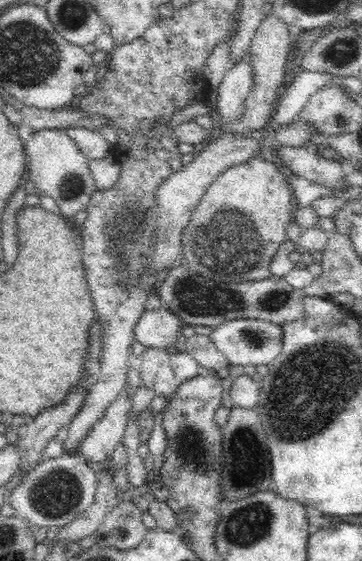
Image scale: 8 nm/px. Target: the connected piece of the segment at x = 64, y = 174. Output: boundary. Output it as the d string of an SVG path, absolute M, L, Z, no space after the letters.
M44 129L35 131L23 142L25 154L30 157L30 182L41 194L51 196L66 219L79 210L85 210L92 195L98 191L89 169L89 160L76 146L76 141L68 136L65 129Z

